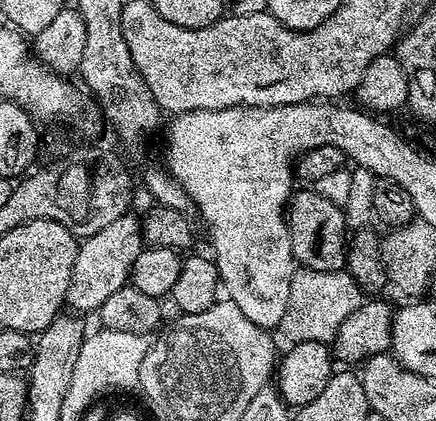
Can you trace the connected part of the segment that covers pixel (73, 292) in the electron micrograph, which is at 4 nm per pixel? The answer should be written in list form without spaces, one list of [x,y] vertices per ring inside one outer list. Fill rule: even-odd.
[[[132,215],[114,219],[114,223],[102,227],[102,231],[83,238],[76,247],[74,271],[70,271],[70,287],[66,291],[67,308],[80,315],[95,314],[102,303],[106,303],[106,298],[118,291],[118,287],[129,284],[134,259],[138,259],[144,248],[146,242],[141,222],[137,218],[135,221]]]

